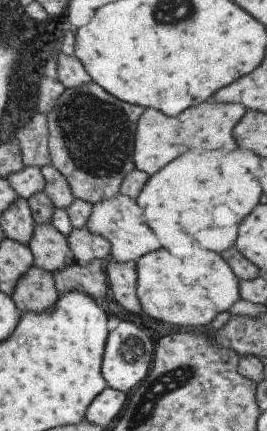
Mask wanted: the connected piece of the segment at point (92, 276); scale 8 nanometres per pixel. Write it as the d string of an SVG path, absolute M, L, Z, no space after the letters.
M108 258L92 259L81 265L73 262L60 270L53 270L51 275L54 279L56 290L59 294L69 290L85 292L94 300L99 295L107 297L109 293L104 269L105 263L109 260Z

